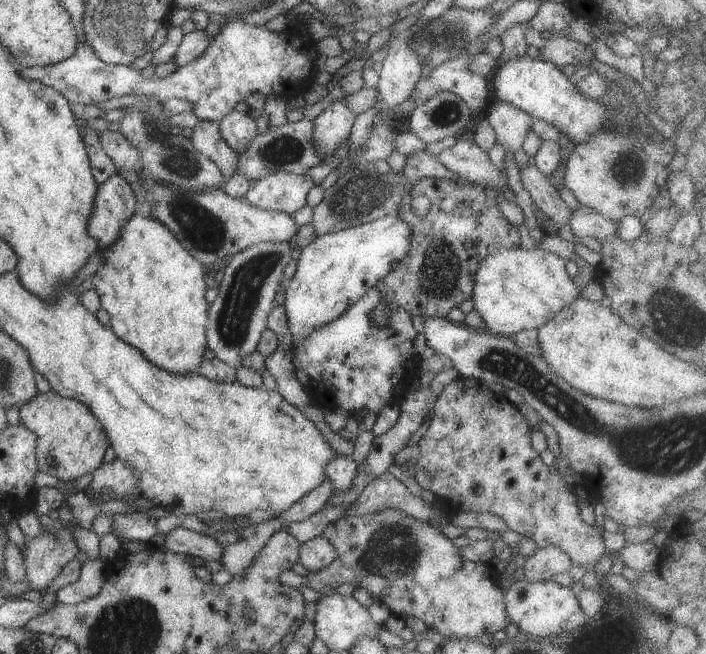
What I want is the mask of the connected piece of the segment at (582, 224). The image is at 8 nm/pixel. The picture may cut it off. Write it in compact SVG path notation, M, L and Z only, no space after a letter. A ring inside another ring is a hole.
M584 204L571 212L569 221L574 236L580 236L582 239L592 237L603 242L617 234L617 223Z

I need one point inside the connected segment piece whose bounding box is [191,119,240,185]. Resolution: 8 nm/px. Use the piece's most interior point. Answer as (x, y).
(206, 138)

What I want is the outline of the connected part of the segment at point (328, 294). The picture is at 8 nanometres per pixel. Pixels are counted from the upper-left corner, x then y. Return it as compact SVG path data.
M397 214L386 215L374 222L363 222L356 228L317 236L302 249L297 267L285 290L284 308L292 344L306 338L312 330L334 322L352 304L390 272L406 256L412 242L412 226Z

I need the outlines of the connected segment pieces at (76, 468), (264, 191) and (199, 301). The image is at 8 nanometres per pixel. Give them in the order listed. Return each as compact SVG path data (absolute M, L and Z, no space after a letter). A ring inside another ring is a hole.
M55 390L38 393L30 402L18 407L20 423L38 436L36 440L36 462L38 470L68 482L92 473L103 463L109 440L100 420L82 402L63 397Z
M272 172L252 183L246 200L262 210L294 214L306 206L310 188L315 186L310 175L290 172Z
M134 213L125 221L120 230L120 236L118 236L116 242L114 242L110 248L104 264L100 265L95 274L91 276L89 285L96 290L100 302L102 302L102 308L110 314L110 326L112 326L114 334L116 334L120 340L124 340L126 344L130 344L130 346L134 346L136 350L140 350L140 352L144 354L144 358L146 358L148 362L152 362L154 366L158 366L158 368L164 368L164 370L168 370L168 372L172 372L172 374L192 374L192 372L195 372L196 368L200 366L200 362L204 359L204 352L206 352L207 347L207 318L209 306L205 297L208 288L206 282L204 282L204 265L199 260L196 260L196 258L192 256L192 253L188 252L188 250L180 244L175 233L166 225L163 225L156 219L148 219L146 216L138 215L137 213Z

